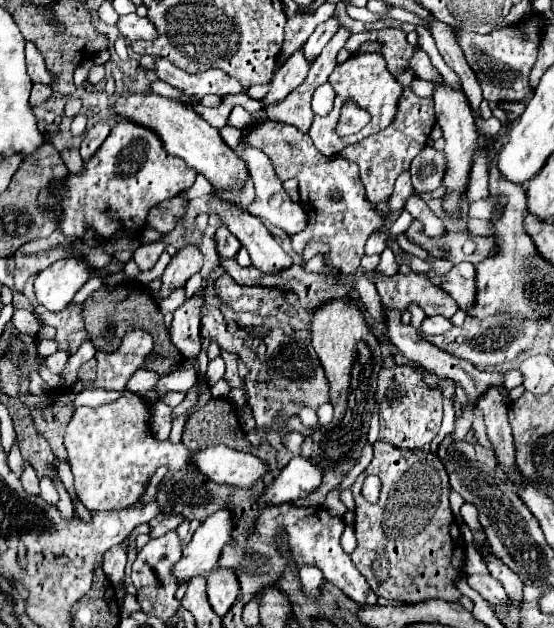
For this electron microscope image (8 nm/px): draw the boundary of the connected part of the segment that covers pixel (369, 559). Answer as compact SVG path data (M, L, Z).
M378 440L374 444L374 458L366 472L380 478L380 498L376 504L370 504L362 496L366 474L360 474L352 486L356 502L354 532L358 546L350 558L366 578L372 592L404 604L440 598L458 602L472 612L472 600L462 596L452 584L454 576L462 572L466 546L450 510L448 474L444 472L440 458L428 450L400 450Z

